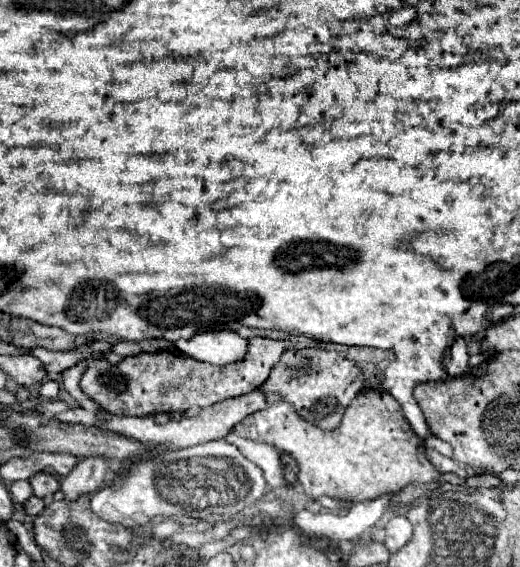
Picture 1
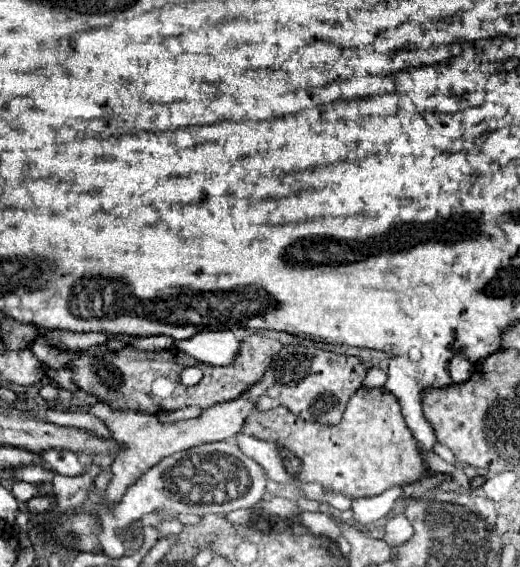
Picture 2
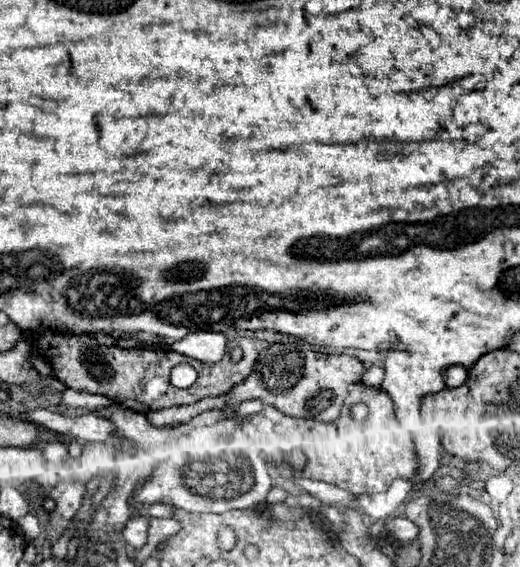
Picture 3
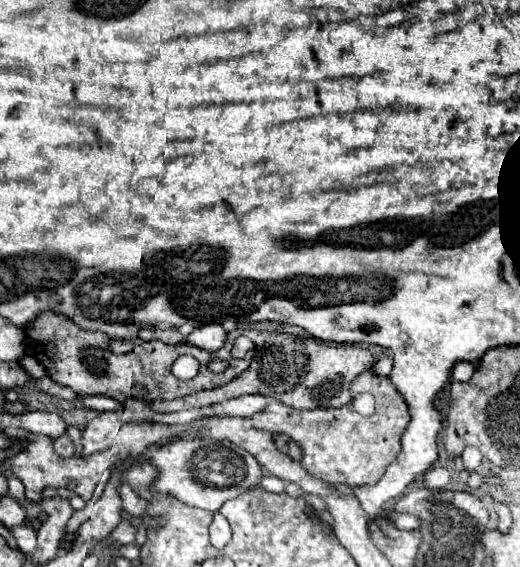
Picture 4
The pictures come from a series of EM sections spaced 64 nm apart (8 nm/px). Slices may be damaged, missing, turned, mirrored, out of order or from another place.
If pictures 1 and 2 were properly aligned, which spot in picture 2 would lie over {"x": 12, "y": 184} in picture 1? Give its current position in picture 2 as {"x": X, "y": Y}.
{"x": 12, "y": 184}

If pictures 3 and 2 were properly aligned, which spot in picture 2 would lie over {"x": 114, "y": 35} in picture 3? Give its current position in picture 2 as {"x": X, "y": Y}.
{"x": 119, "y": 34}

